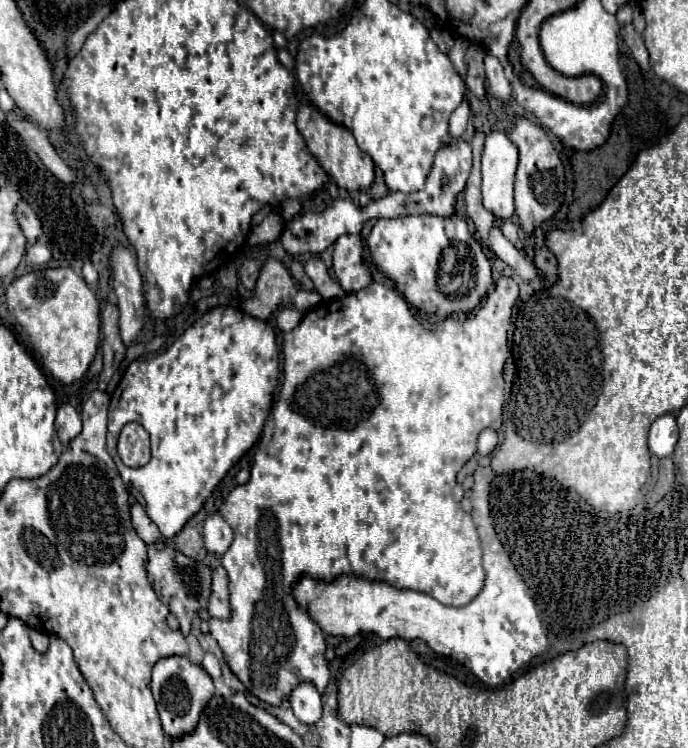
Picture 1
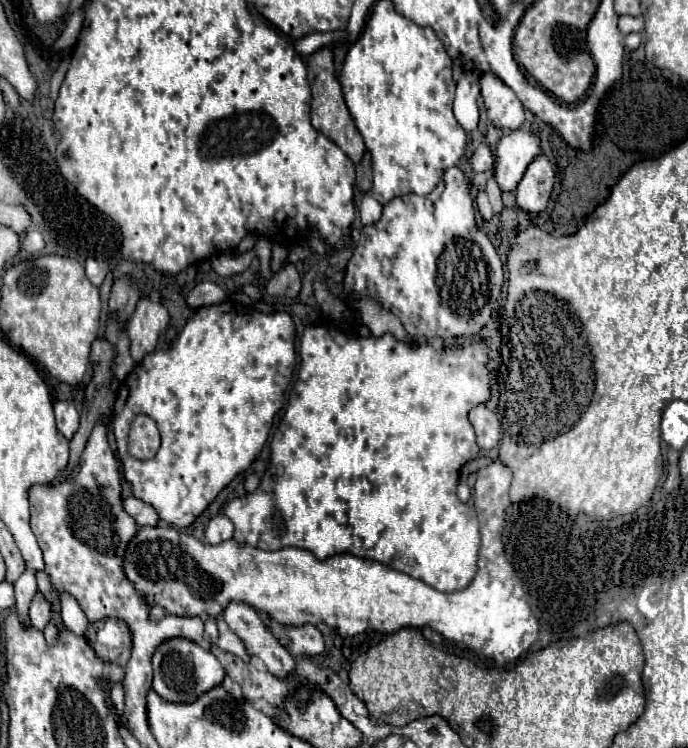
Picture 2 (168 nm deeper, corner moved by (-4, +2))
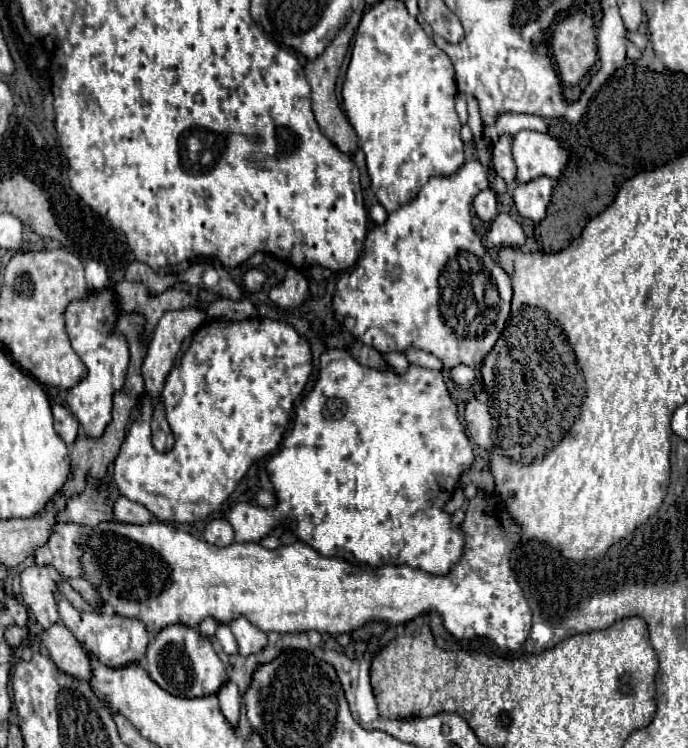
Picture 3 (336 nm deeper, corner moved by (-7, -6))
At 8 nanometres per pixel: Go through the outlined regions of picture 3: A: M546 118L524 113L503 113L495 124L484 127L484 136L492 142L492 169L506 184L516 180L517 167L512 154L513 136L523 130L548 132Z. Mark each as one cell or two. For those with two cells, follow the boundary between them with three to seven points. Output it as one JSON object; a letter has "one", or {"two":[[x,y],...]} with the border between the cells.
{"A":{"two":[[514,135],[504,133],[494,144]]}}

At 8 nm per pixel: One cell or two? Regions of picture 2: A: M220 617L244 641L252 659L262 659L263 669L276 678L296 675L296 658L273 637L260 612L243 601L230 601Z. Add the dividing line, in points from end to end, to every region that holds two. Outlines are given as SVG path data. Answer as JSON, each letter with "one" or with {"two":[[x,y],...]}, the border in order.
{"A":"one"}

